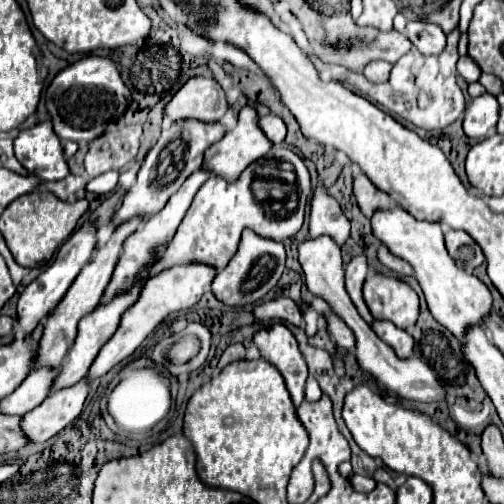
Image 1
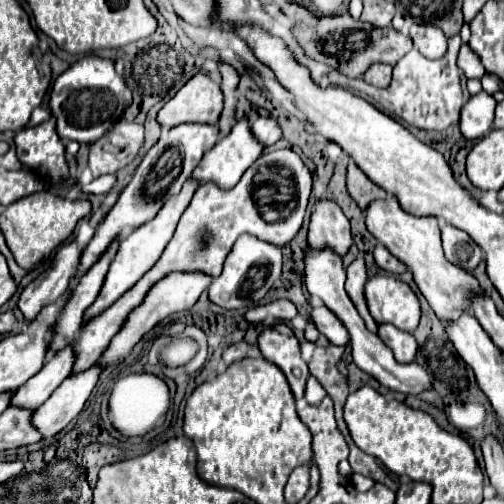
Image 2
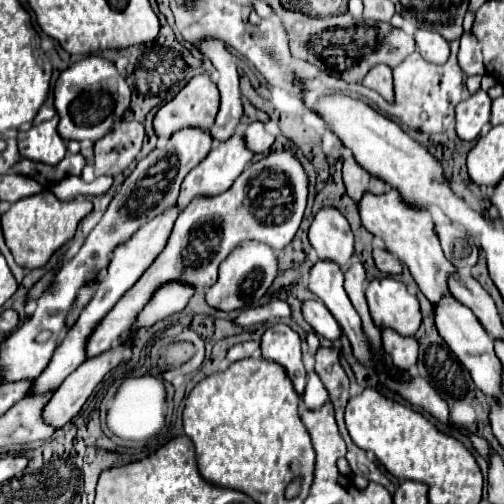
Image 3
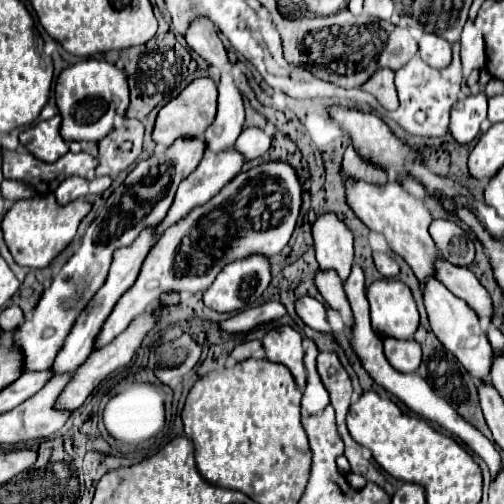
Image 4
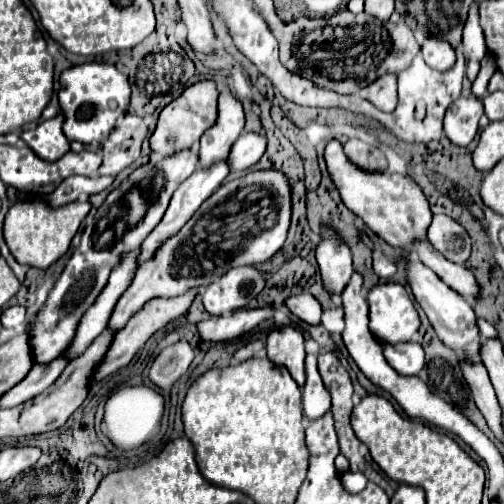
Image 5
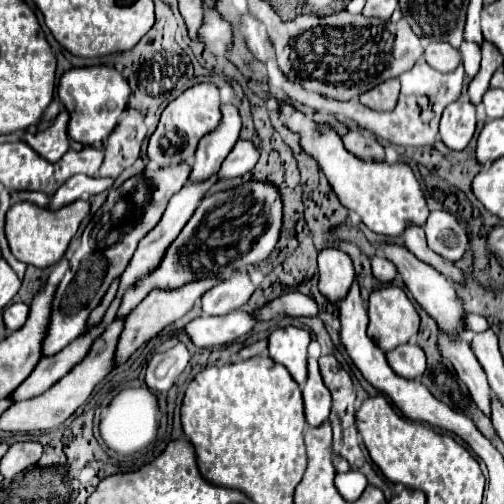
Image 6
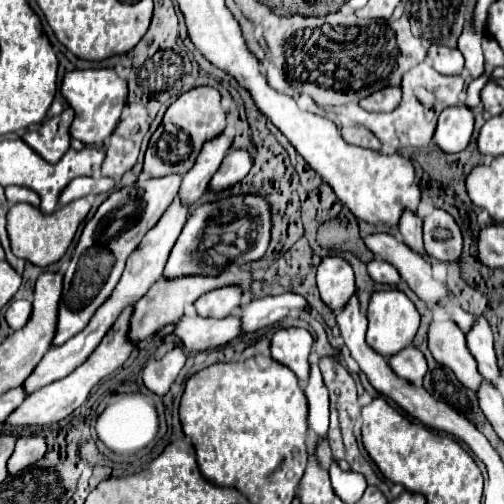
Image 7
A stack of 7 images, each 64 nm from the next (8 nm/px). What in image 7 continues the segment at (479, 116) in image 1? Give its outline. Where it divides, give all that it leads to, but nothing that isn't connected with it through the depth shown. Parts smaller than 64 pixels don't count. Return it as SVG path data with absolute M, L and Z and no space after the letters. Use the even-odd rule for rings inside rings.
M464 104L442 110L432 142L446 154L462 152L472 136L474 112Z

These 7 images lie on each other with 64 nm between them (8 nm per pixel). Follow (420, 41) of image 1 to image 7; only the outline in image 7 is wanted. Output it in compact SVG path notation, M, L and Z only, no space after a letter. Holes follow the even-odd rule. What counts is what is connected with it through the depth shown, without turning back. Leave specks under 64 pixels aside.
M430 46L428 58L432 60L434 68L440 74L460 76L464 74L464 56L458 48L444 48L444 46Z

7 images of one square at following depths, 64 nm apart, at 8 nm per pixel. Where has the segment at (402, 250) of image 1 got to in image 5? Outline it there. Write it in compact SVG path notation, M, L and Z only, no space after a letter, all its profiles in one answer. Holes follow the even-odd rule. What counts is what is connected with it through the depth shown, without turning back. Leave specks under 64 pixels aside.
M330 140L324 148L324 162L334 186L340 192L342 202L352 210L356 216L364 220L364 224L386 240L390 246L410 248L416 238L426 236L426 228L432 220L432 212L428 206L426 196L422 194L420 186L408 174L390 174L390 172L370 172L362 170L350 162L344 154L342 144L338 140Z

